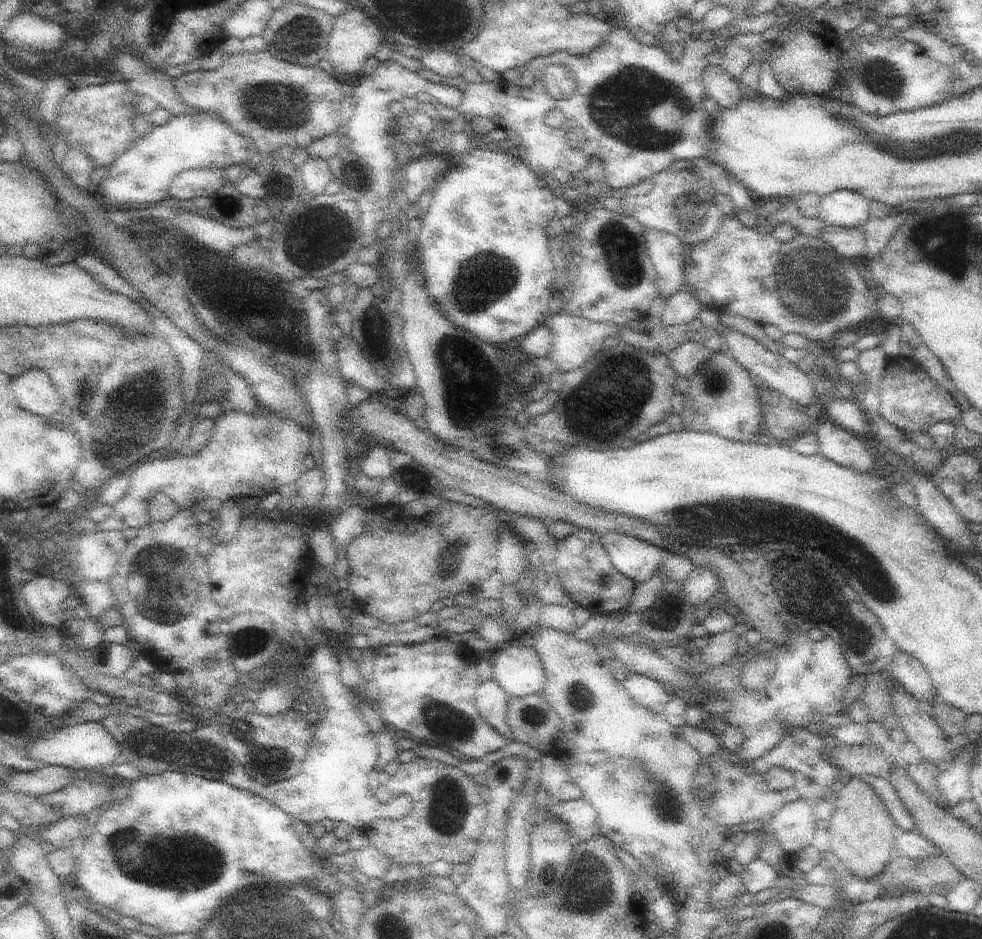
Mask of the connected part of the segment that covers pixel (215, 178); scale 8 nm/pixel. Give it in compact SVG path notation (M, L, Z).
M212 167L181 172L172 181L168 197L180 201L192 201L197 197L210 198L225 186L226 171L227 169Z

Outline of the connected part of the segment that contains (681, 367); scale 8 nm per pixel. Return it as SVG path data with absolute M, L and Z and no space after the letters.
M686 338L680 340L674 351L670 351L669 360L678 375L692 380L698 374L698 370L707 364L712 356L713 352L702 343Z

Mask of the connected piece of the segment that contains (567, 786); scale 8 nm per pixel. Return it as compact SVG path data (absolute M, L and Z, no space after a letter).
M553 752L544 755L540 762L543 766L540 784L546 788L550 797L554 796L558 800L566 801L583 799L582 790L579 790L575 783L571 781L564 764L560 762Z

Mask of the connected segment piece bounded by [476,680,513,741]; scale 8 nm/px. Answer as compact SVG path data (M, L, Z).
M496 680L482 683L476 692L476 706L480 716L504 738L513 740L512 732L507 724L508 694L502 690Z

